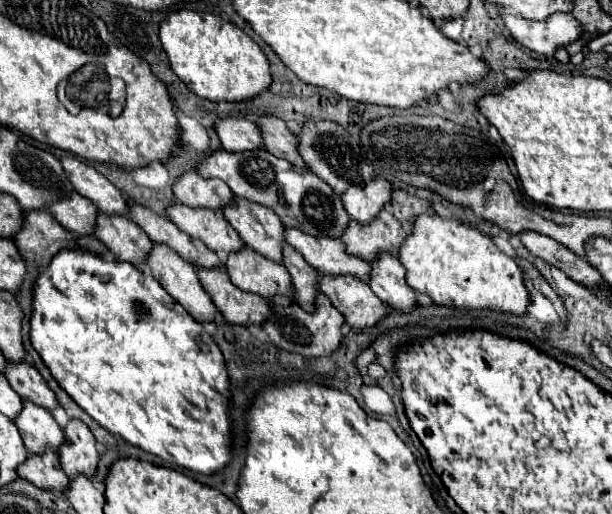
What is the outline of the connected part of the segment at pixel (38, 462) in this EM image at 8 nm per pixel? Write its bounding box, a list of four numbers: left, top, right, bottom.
[17,449,69,493]

